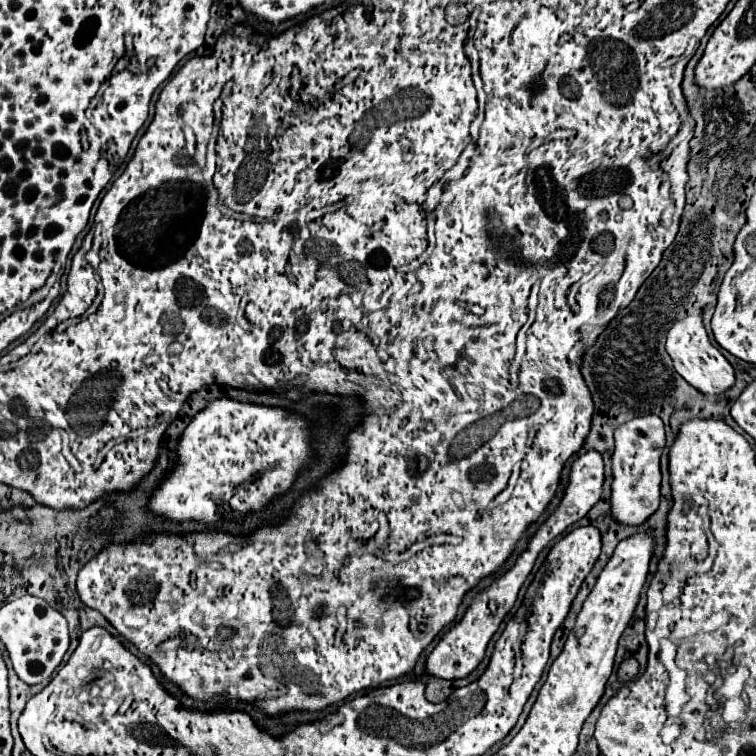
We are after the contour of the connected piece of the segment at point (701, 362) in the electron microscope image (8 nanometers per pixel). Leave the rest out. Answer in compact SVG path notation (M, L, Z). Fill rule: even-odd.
M692 314L692 316L686 316L686 318L678 320L668 332L666 348L668 348L668 354L674 362L674 370L688 384L698 388L702 394L722 394L722 392L726 392L728 388L734 386L734 382L736 382L734 366L724 358L720 348L716 348L712 344L700 314Z

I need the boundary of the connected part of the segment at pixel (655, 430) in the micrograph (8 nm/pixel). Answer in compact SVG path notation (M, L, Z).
M656 414L634 418L614 432L614 444L610 514L620 524L640 526L658 510L660 502L660 456L666 446L664 424Z

